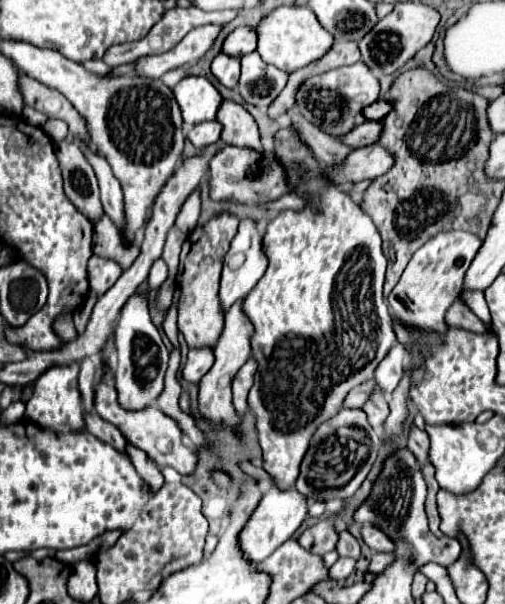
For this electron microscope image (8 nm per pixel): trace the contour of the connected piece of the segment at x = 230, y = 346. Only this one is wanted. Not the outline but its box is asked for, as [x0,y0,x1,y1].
[198,302,254,424]

